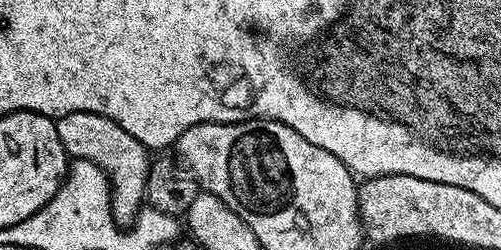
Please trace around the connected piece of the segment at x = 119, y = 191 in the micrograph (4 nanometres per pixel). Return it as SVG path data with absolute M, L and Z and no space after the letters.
M75 111L56 118L56 131L66 156L85 158L95 163L109 177L113 221L122 228L138 220L147 194L151 153L141 141L124 131L113 119L94 112Z

